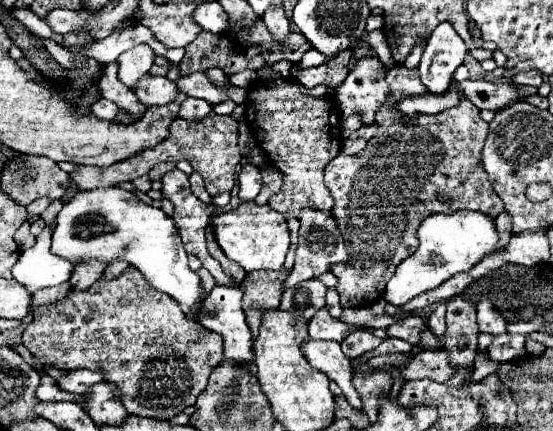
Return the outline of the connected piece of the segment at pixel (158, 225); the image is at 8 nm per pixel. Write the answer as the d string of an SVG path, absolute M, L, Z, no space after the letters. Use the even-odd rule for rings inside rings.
M106 187L106 189L94 189L94 191L78 191L62 207L56 221L58 221L58 225L52 235L52 253L54 255L64 257L74 265L86 263L92 259L106 261L106 263L112 263L116 259L126 259L132 267L142 271L142 275L154 285L154 289L168 293L180 305L184 315L192 315L194 319L200 319L204 315L206 293L202 291L200 277L188 267L188 253L184 251L180 235L174 229L174 221L172 221L172 217L166 217L162 213L162 209L146 205L134 193L124 191L120 187Z

